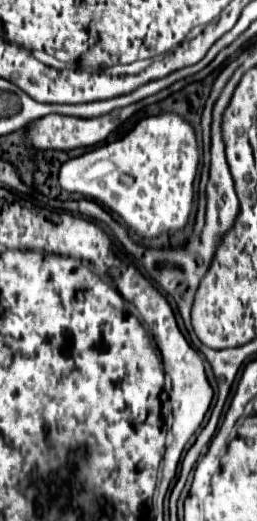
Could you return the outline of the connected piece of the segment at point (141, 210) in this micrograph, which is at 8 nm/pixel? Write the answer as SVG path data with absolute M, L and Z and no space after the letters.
M161 113L141 119L133 131L129 131L119 141L87 151L81 157L65 161L59 169L59 185L67 193L79 193L93 199L111 211L115 211L125 225L141 239L157 239L161 233L177 233L189 223L193 207L193 181L199 169L199 145L195 129L179 113Z

